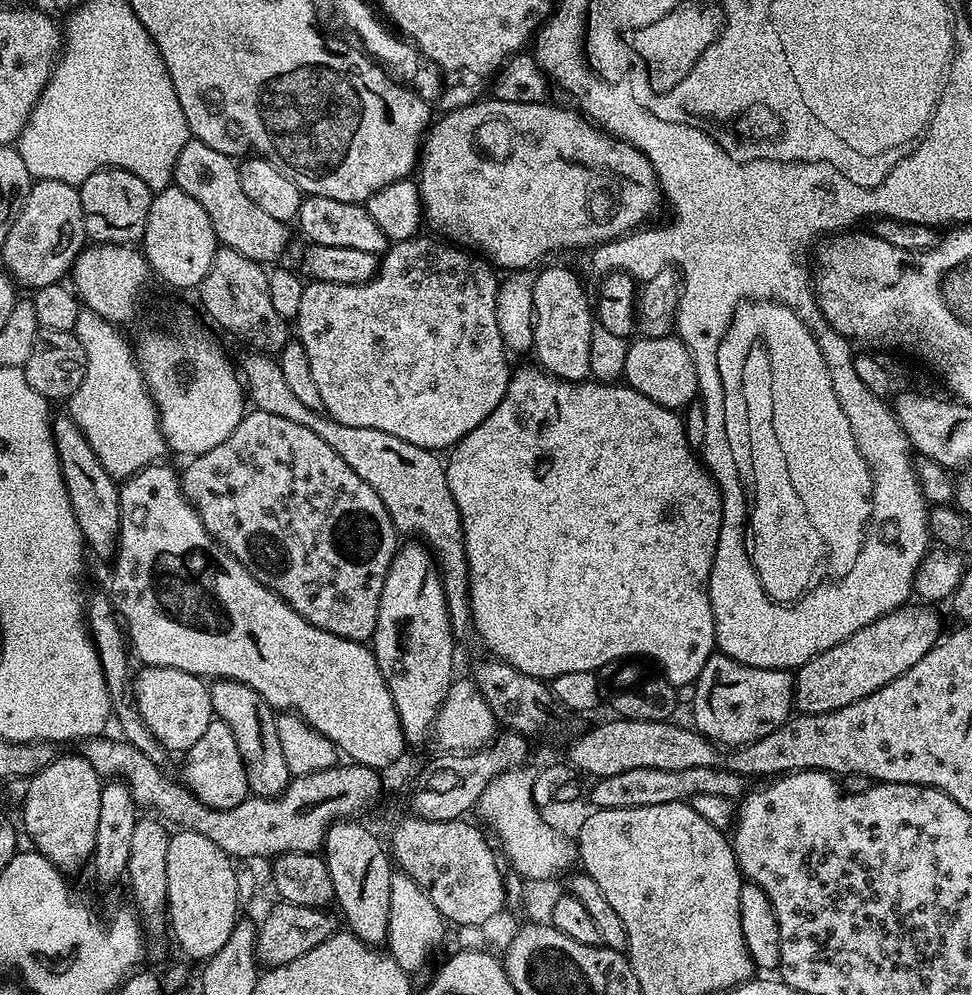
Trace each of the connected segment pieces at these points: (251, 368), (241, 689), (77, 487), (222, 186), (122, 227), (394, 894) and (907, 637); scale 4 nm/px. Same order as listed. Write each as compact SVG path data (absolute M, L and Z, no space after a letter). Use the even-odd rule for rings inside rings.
M255 350L247 353L238 360L238 371L243 379L246 389L247 399L251 407L258 412L266 414L278 414L278 418L287 418L289 422L298 422L298 426L306 426L306 430L314 430L326 446L330 446L382 498L382 506L390 514L394 522L397 533L404 538L423 538L426 541L426 547L433 556L436 557L436 567L440 569L440 581L444 587L444 597L446 606L450 614L453 633L473 631L472 627L472 607L468 601L468 563L466 562L466 546L464 545L464 523L458 514L458 506L454 502L454 494L450 494L450 486L446 478L446 464L443 459L440 460L435 451L422 446L414 446L410 442L402 442L402 438L394 438L394 434L385 434L382 430L370 430L367 426L346 426L333 420L331 416L323 411L315 412L310 410L310 406L302 406L302 402L290 391L290 386L286 378L282 375L279 363L271 355L257 352Z
M212 680L208 693L210 694L210 702L212 703L215 719L226 722L226 726L230 726L230 734L234 734L234 742L238 746L238 754L242 754L249 793L262 798L281 796L288 788L288 782L293 775L292 771L286 766L286 754L282 754L282 742L278 742L277 713L258 693L250 690L250 686L246 686L242 682Z
M68 414L52 420L52 441L58 454L66 494L78 522L78 530L84 536L89 553L100 560L111 561L116 554L116 543L120 541L120 489L117 481L103 469L97 454L90 448L83 431Z
M195 138L189 139L188 144L182 146L182 154L178 154L178 160L172 170L172 184L181 188L186 194L190 194L190 198L194 198L194 202L198 202L198 206L202 206L202 210L206 210L206 214L214 226L216 239L223 247L238 250L238 254L246 254L246 258L265 266L271 265L271 260L278 259L287 250L288 232L284 229L287 228L285 221L266 214L257 204L250 202L250 198L246 198L240 181L240 165L233 157L213 150L211 146L206 146L206 142Z
M99 168L78 187L84 230L89 241L130 245L143 241L154 193L146 182L142 182L142 178L138 178L138 174L130 174L121 168Z
M393 871L390 882L390 914L387 920L386 948L404 972L414 974L438 947L448 930L446 921L426 892L404 872Z
M912 607L895 608L890 614L870 622L870 626L864 626L862 630L850 634L850 638L838 642L838 646L830 646L830 650L810 658L810 662L806 662L800 668L795 669L795 711L806 716L813 716L814 714L826 714L834 710L842 710L842 706L850 706L854 702L874 694L874 690L882 690L882 686L886 686L886 682L894 682L894 678L898 678L898 674L906 674L906 670L910 670L910 666L914 666L914 662L921 660L942 636L940 616L932 609L935 607Z

